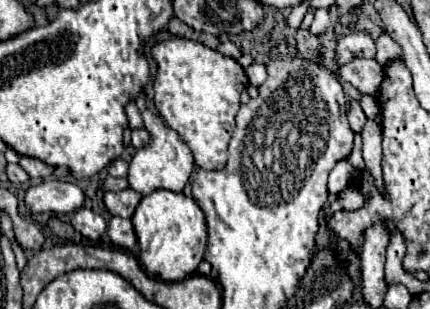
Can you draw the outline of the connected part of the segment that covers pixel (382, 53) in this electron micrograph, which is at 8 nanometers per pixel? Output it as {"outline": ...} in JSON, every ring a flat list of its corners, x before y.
{"outline":[[382,35,382,37,376,41,376,47,378,47,376,61,378,61,382,67,384,67,388,61,402,59,402,49,398,47,398,43,392,41,390,35]]}

